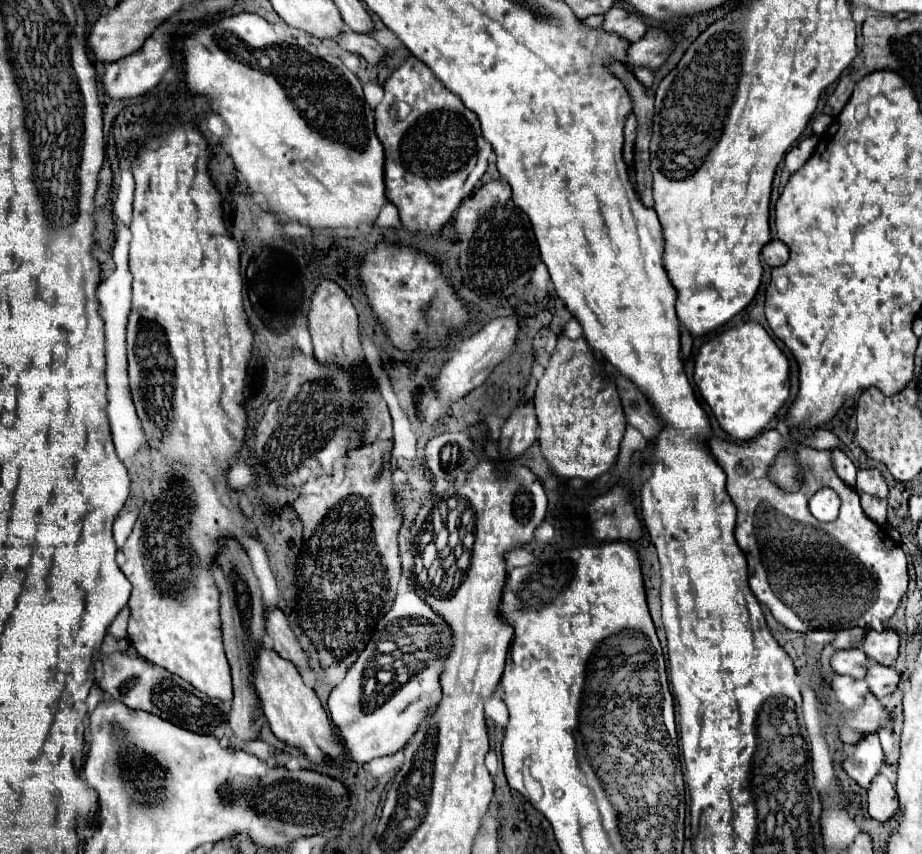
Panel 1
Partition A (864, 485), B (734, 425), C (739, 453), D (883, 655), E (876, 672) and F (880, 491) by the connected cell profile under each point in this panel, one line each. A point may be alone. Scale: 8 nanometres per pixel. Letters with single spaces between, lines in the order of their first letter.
A F
B
C
D
E

